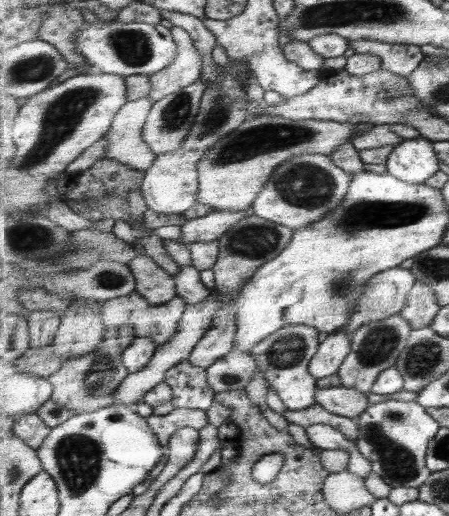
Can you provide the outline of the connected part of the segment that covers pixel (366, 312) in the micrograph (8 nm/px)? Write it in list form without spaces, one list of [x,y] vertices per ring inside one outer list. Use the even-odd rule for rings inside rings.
[[[398,267],[380,273],[367,286],[351,322],[343,330],[353,338],[361,326],[401,313],[407,307],[409,295],[417,282],[416,275],[407,268]]]

